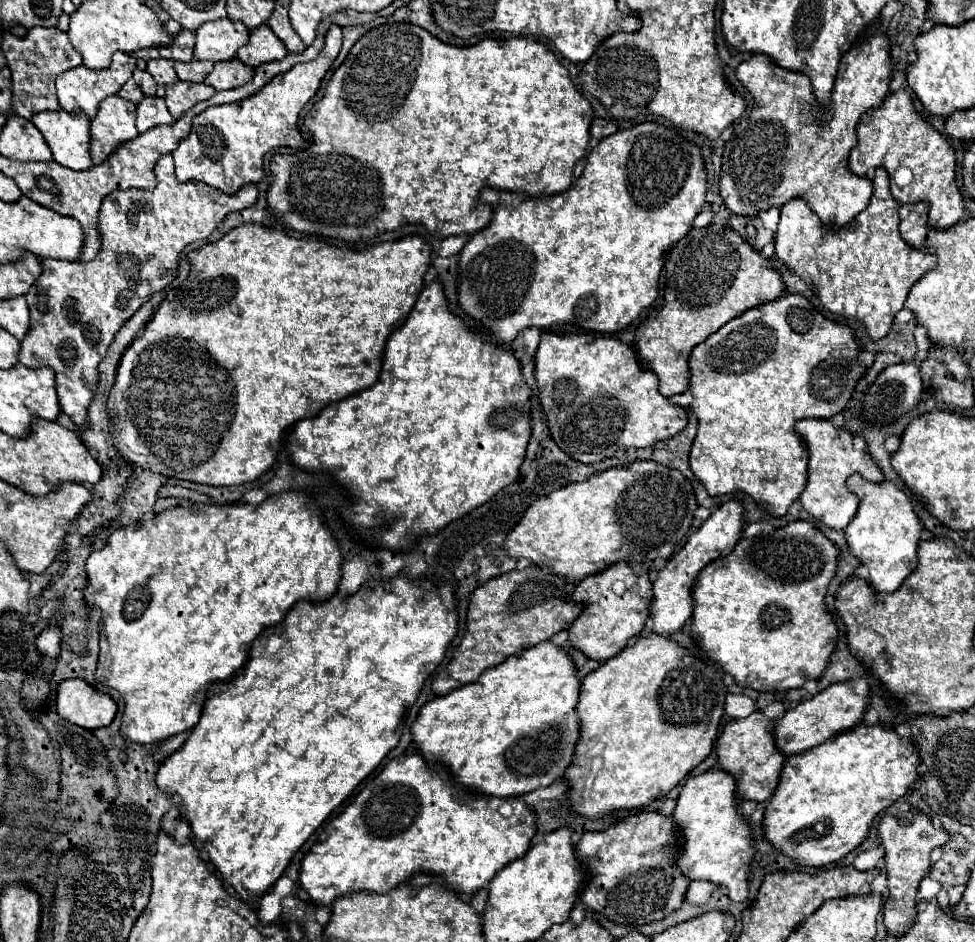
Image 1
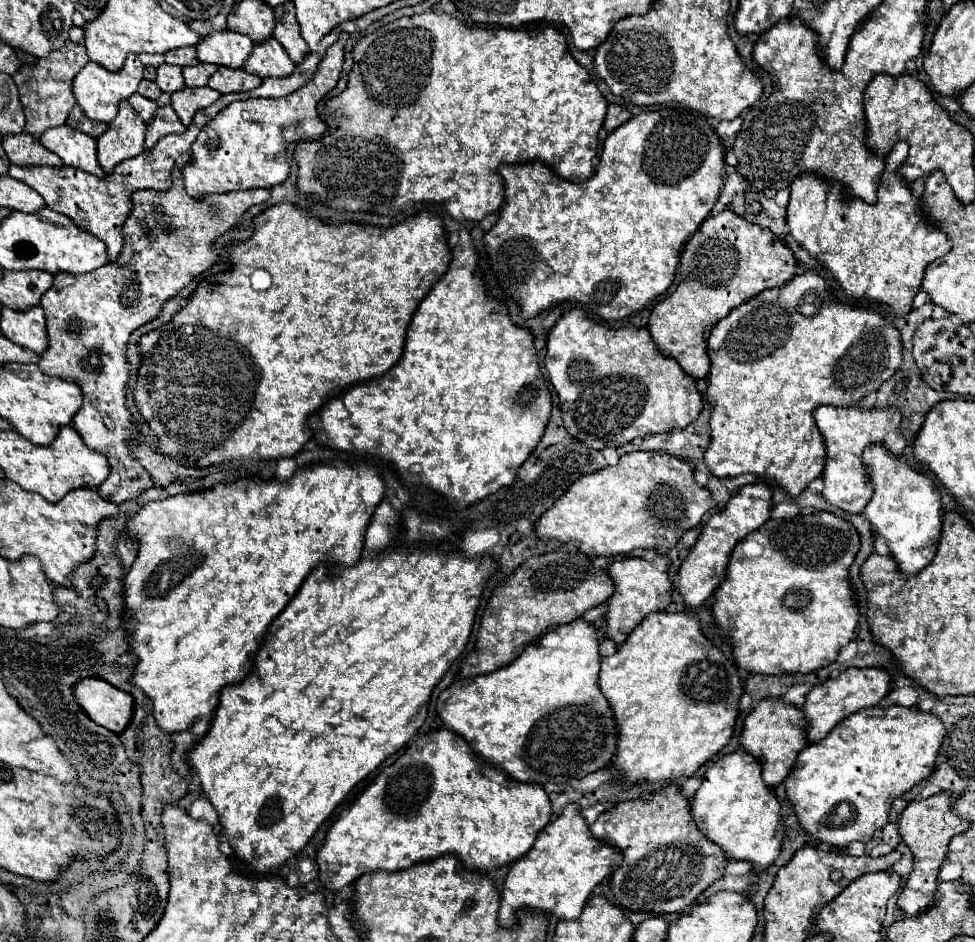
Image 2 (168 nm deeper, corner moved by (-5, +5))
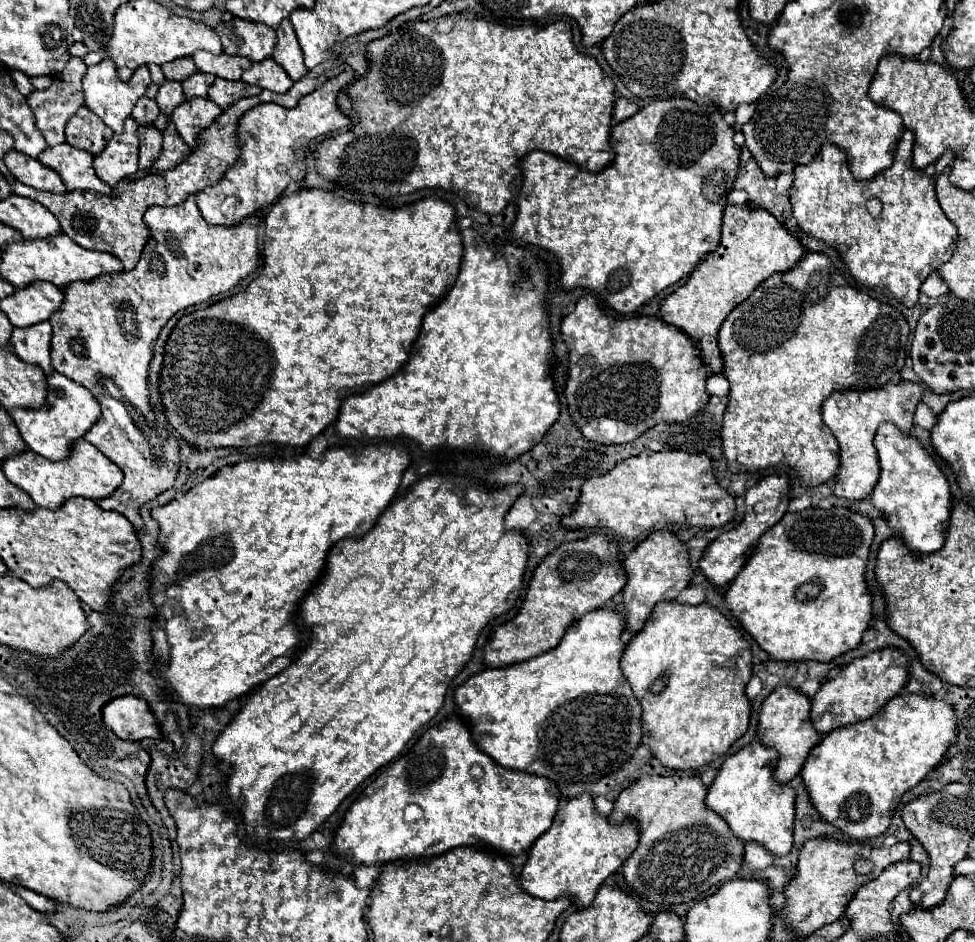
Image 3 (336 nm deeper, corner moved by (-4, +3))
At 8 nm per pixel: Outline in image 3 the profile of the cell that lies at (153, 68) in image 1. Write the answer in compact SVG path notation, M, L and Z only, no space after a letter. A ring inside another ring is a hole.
M165 81L159 87L159 95L157 95L155 101L157 101L161 113L171 119L173 111L177 109L177 105L185 103L185 95L183 95L183 89L181 89L181 83L177 83L177 81Z

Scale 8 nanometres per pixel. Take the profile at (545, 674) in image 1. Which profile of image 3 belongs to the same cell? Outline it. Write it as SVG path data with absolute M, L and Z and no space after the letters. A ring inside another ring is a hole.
M609 607L595 609L573 623L555 649L525 663L483 669L469 677L457 689L455 703L461 717L469 723L477 747L503 767L543 775L559 785L599 781L627 763L641 745L643 711L619 665L625 651L625 643L621 641L623 629L625 619L619 611Z

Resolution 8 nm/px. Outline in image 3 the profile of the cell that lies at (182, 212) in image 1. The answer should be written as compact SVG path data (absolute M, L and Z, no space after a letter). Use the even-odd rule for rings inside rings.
M189 197L175 207L153 207L145 213L145 223L151 229L151 237L143 249L143 255L133 271L123 271L119 275L97 277L93 285L69 285L65 289L65 305L61 313L53 315L49 323L53 325L51 339L51 361L53 369L71 381L87 387L101 403L101 419L85 435L85 439L95 445L105 457L109 457L119 469L123 469L125 479L121 487L99 501L101 509L117 511L125 515L137 531L143 531L143 519L139 515L141 505L155 499L159 493L173 487L179 471L179 443L167 439L167 429L157 423L157 417L149 403L149 363L153 359L155 339L159 337L165 323L179 311L209 301L213 295L227 293L239 285L241 279L251 275L259 267L257 253L257 227L261 213L247 217L241 225L219 227L209 225L201 217L195 197Z

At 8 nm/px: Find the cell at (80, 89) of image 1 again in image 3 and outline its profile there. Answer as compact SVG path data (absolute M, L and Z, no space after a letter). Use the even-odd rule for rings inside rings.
M105 59L93 67L87 69L85 77L83 77L83 93L85 93L85 105L95 113L99 115L107 127L111 127L115 133L121 133L123 131L123 123L125 119L131 115L135 103L145 95L147 87L151 83L151 75L149 75L149 69L147 67L141 67L137 69L137 73L133 73L131 81L121 81L117 77L117 67L111 59Z

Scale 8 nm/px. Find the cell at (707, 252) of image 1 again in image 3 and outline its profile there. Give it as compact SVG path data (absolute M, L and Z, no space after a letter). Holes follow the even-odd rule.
M727 205L723 215L723 235L719 249L709 255L689 279L673 291L661 305L659 317L683 329L703 351L703 361L713 373L723 371L717 333L725 317L743 303L769 275L789 271L805 253L801 241L785 229L769 211L749 205Z

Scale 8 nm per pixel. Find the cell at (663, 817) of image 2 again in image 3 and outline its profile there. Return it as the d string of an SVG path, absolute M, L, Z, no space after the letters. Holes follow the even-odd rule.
M641 775L631 787L627 787L627 789L621 791L621 795L619 795L619 799L615 801L615 809L613 809L613 813L609 815L609 819L621 823L621 819L631 817L631 819L635 819L635 821L641 825L639 845L637 845L637 849L631 853L631 857L629 857L629 859L625 861L625 865L623 865L623 877L625 877L627 885L629 885L641 899L647 899L647 901L651 901L651 903L659 903L661 907L667 909L667 907L673 907L673 905L677 905L677 903L685 903L685 901L697 899L701 893L709 891L713 885L725 883L725 881L733 879L733 877L737 875L737 871L741 869L745 843L733 835L733 831L729 829L727 821L725 821L721 815L717 815L713 809L709 809L709 807L705 805L705 795L707 795L707 785L703 785L703 781L701 781L699 777L677 777L677 775L667 775L667 777L661 777L661 775Z

